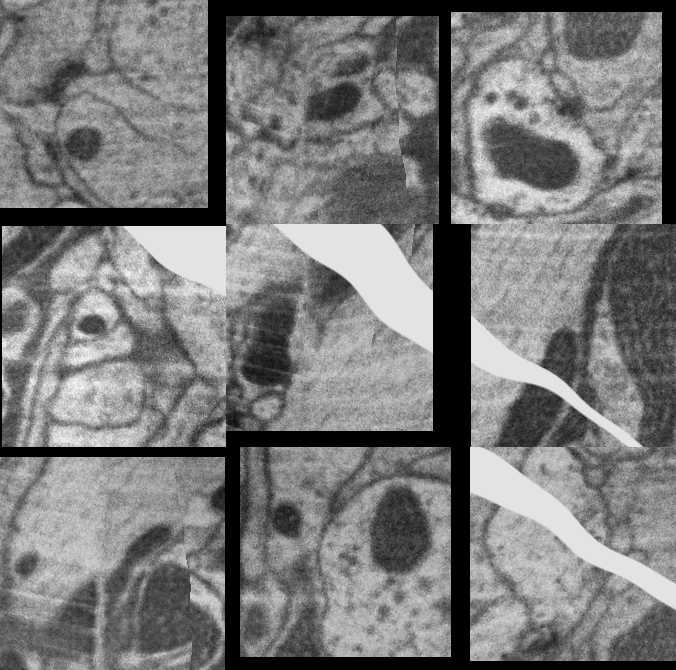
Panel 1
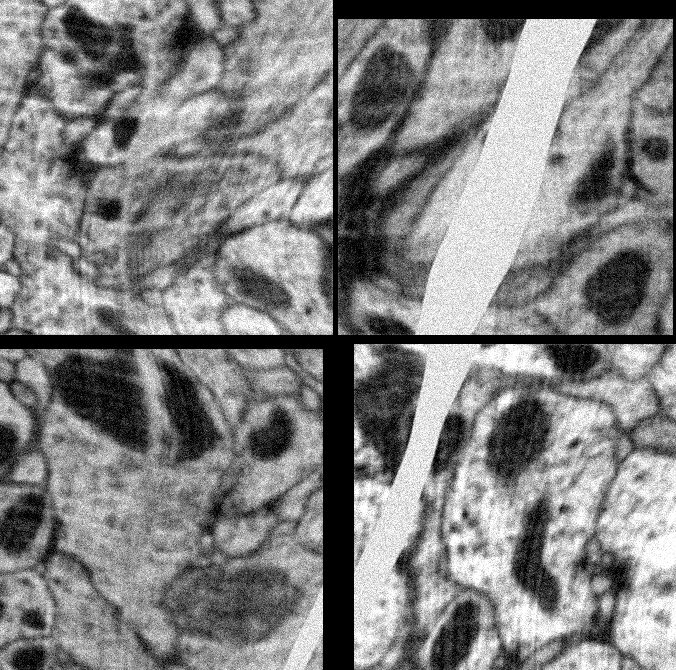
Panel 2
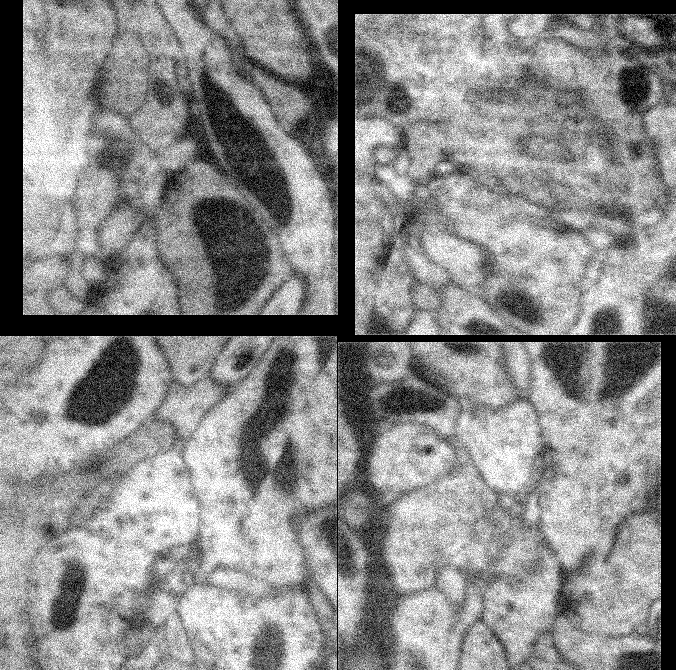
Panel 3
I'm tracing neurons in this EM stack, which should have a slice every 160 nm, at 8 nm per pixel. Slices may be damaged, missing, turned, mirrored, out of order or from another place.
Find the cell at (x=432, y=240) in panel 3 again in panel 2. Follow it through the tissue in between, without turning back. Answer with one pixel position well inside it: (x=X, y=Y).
(x=249, y=329)

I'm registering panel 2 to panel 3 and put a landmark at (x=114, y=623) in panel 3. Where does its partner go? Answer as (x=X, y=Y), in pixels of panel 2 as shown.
(x=662, y=644)

